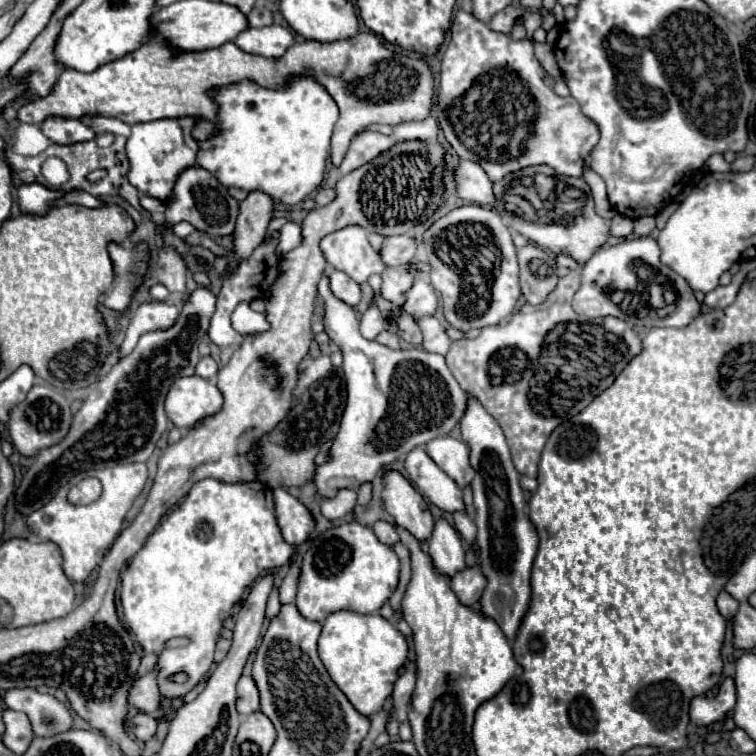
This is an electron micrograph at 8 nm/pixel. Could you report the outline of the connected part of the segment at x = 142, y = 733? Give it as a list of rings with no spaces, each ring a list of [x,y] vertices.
[[[136,714],[134,718],[126,720],[126,728],[136,740],[146,742],[156,734],[156,720],[148,714]]]

